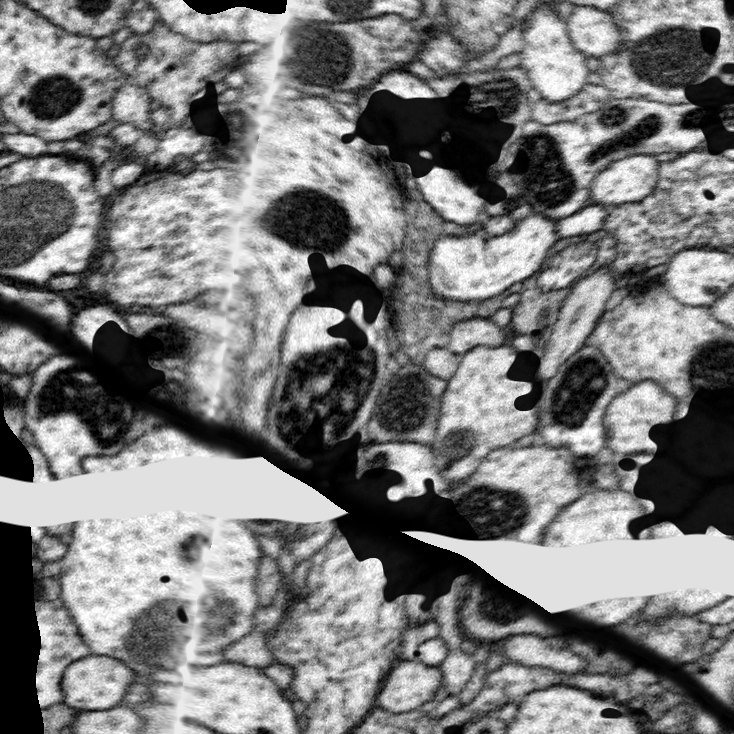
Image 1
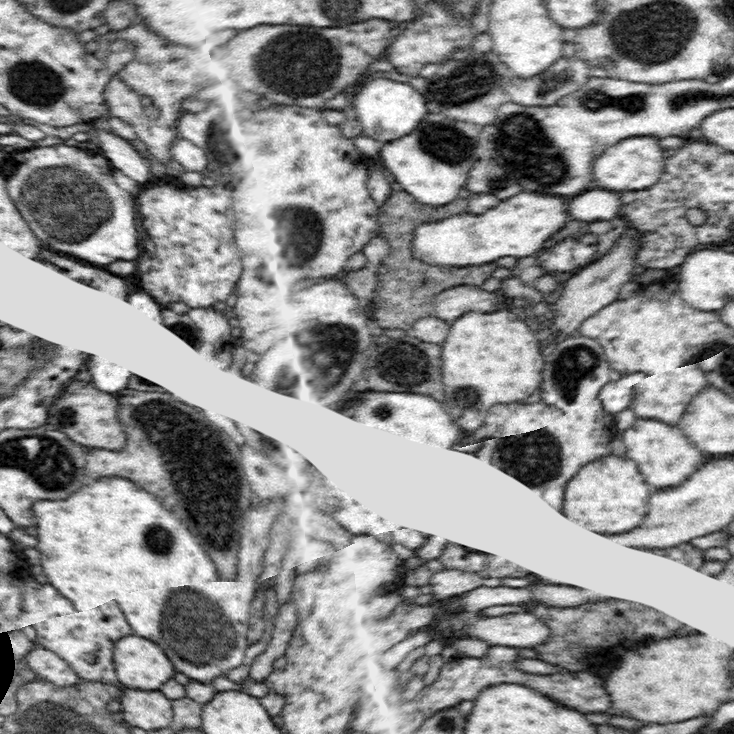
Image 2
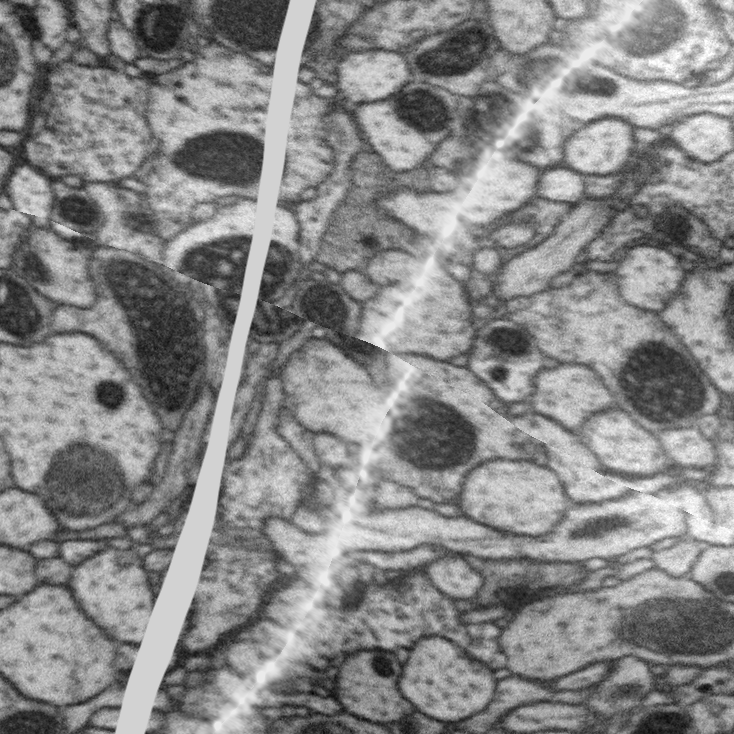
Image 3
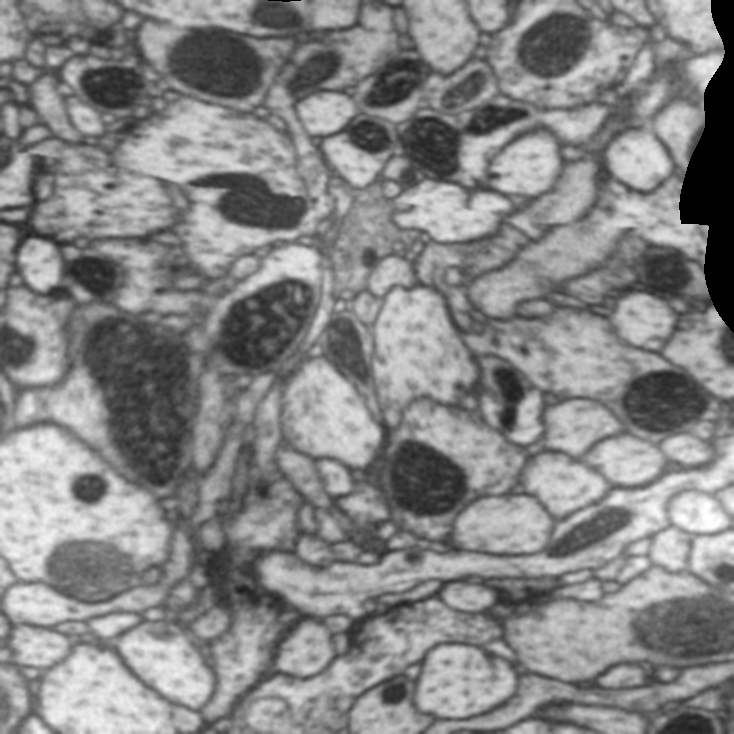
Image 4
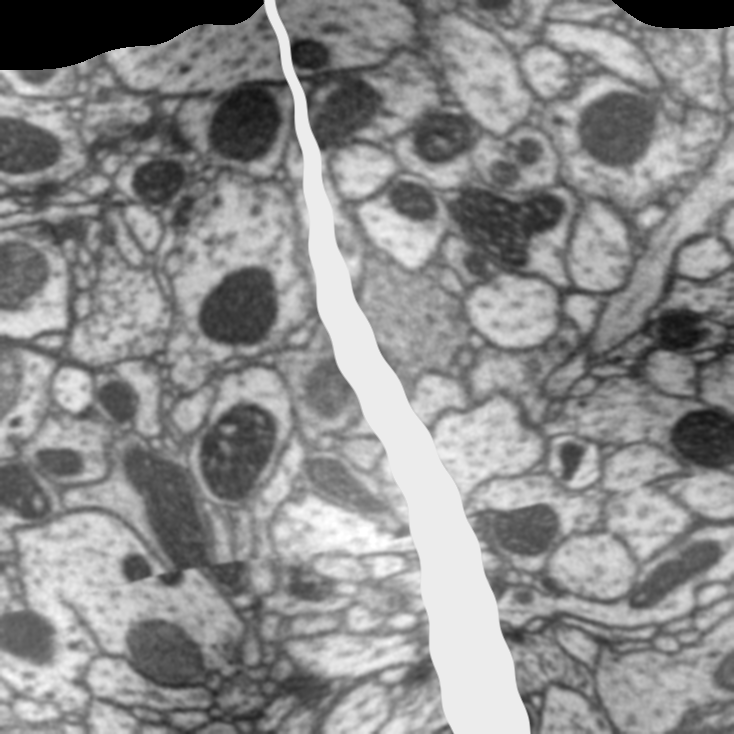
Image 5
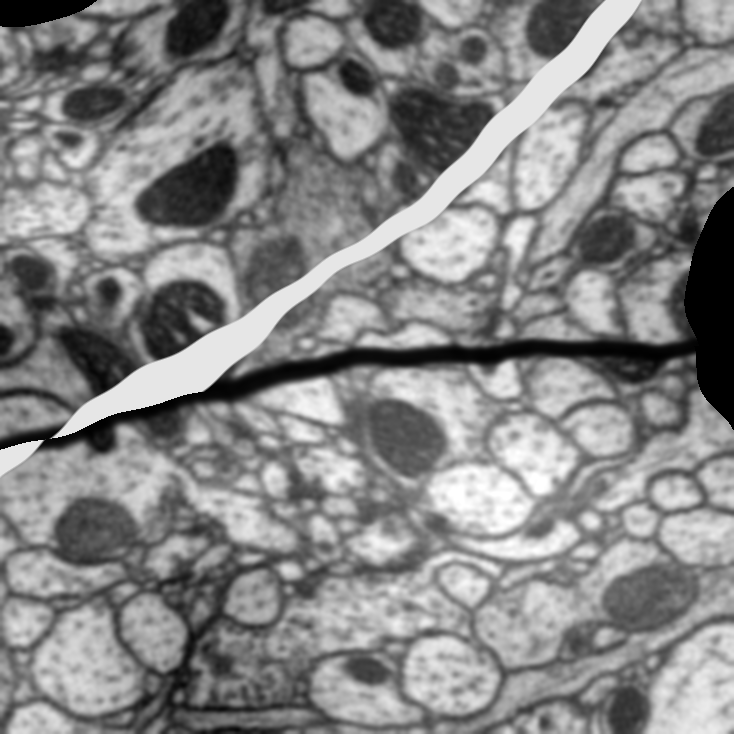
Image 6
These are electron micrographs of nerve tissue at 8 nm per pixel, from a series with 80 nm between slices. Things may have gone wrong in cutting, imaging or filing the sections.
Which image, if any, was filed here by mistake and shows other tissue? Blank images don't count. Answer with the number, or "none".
none

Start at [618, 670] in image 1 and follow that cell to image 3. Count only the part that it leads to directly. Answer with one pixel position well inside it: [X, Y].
[502, 584]

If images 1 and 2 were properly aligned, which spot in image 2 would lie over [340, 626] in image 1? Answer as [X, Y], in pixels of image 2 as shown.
[320, 660]

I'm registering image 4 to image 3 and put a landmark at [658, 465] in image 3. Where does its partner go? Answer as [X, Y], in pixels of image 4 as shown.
[662, 469]

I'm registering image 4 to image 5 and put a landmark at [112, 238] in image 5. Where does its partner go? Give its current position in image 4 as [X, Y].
[46, 124]

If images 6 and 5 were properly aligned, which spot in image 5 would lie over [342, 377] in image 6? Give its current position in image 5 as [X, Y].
[392, 516]

